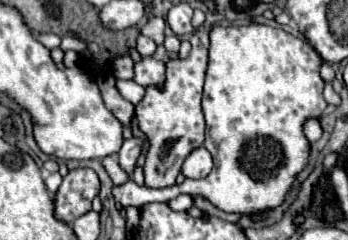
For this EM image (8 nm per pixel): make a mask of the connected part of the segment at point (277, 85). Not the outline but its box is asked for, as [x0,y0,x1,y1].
[112,24,328,222]

